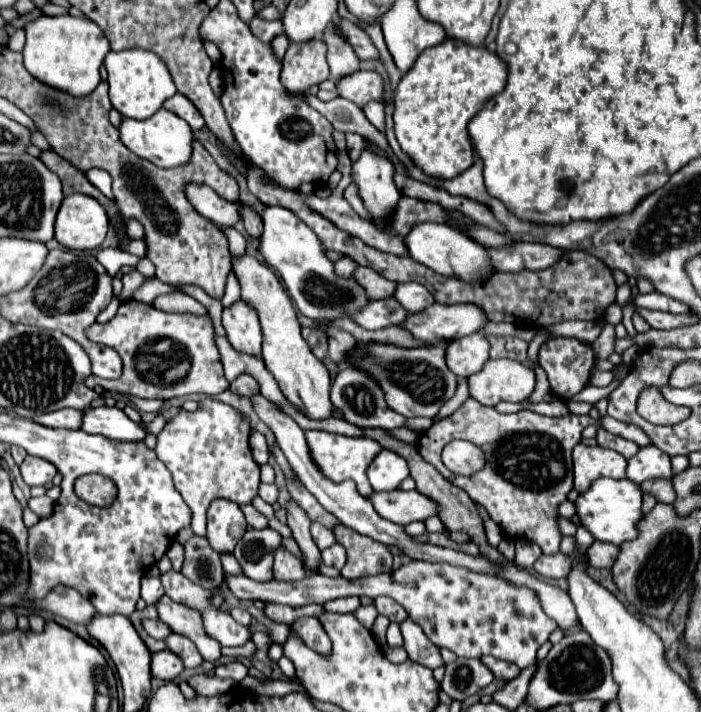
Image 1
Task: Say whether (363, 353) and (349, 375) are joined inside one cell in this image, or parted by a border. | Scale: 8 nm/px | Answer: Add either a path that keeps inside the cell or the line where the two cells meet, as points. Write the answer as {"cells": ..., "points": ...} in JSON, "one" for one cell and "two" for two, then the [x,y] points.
{"cells":"two","points":[[348,364],[357,366],[368,374],[373,375],[382,387],[382,390],[384,390],[387,405],[394,412],[402,414],[408,420]]}

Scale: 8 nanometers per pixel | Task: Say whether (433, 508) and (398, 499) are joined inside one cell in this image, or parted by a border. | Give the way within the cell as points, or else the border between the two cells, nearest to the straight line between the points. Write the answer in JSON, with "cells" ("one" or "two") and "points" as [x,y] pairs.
{"cells":"one","points":[[415,508]]}

